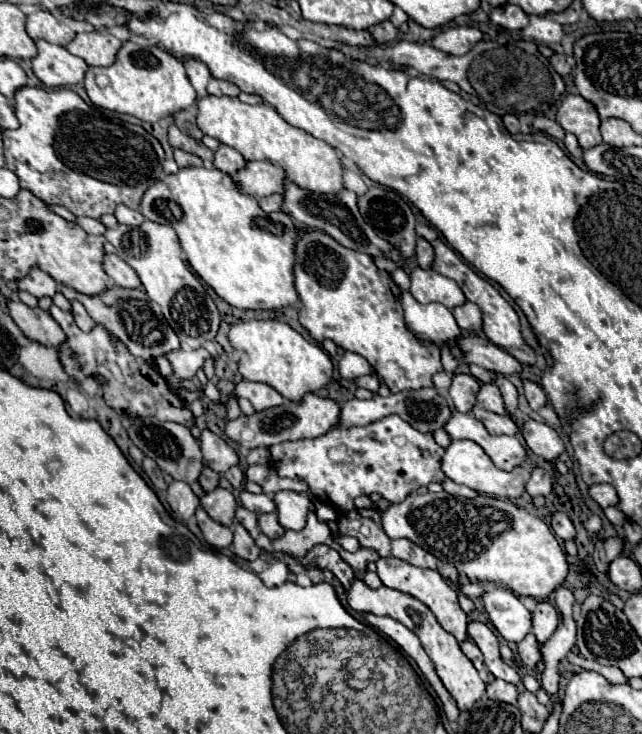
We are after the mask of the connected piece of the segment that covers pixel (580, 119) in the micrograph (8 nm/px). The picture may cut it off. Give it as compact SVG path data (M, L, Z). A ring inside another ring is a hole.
M567 96L563 98L557 110L557 122L563 126L565 132L573 132L581 144L581 148L589 150L601 144L599 134L599 114L595 106L581 96Z

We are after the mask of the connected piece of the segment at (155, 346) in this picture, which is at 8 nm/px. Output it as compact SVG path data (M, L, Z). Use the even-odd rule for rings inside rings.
M59 284L57 288L65 294L65 298L79 300L85 306L85 310L91 314L91 318L97 324L103 324L113 336L117 336L129 348L129 352L137 358L155 362L157 356L163 356L169 350L179 348L177 334L169 328L167 320L161 316L159 304L149 300L149 296L143 288L121 288L117 284L109 284L107 290L103 290L101 294L95 294L95 296L81 294L65 284Z

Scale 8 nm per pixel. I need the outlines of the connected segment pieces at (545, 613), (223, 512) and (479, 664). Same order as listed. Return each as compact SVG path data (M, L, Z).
M539 600L537 606L531 610L531 614L533 614L533 634L537 636L539 642L545 642L555 632L559 624L559 614L545 600Z
M217 486L213 492L205 492L201 496L201 506L213 520L223 526L231 526L237 510L237 500L229 490Z
M465 640L465 642L461 644L461 650L463 650L463 654L473 662L473 666L475 666L477 670L483 670L483 654L481 654L481 650L477 648L475 642Z

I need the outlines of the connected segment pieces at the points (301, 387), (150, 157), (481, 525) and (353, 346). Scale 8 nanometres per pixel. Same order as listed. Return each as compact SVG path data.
M249 320L231 326L231 344L241 352L239 372L245 380L265 382L273 386L287 400L301 400L307 392L319 392L333 380L333 362L321 350L311 344L289 324L279 320Z
M19 88L15 92L15 116L19 120L19 128L3 132L7 168L19 178L21 188L31 190L47 204L57 204L71 210L75 216L101 218L103 214L113 214L119 204L137 210L143 192L163 176L161 166L165 152L155 136L151 136L141 126L119 120L111 112L107 112L105 118L101 108L95 108L93 104L89 106L69 88Z
M413 492L409 498L405 498L401 504L391 504L383 516L383 530L389 538L407 538L415 542L417 546L425 548L439 560L455 566L459 572L465 572L471 582L501 582L509 586L517 594L533 596L533 598L547 598L557 586L561 586L567 578L569 564L565 560L565 554L553 536L551 528L537 516L529 514L523 508L517 508L509 500L499 500L491 496L479 496L475 500L469 498L457 498L447 492L435 494L417 494Z
M301 228L295 244L295 288L299 294L299 322L317 340L333 340L337 346L363 356L385 380L391 392L421 390L433 386L433 376L443 372L437 344L419 340L407 330L401 290L387 272L381 272L371 256L337 244L327 232Z

